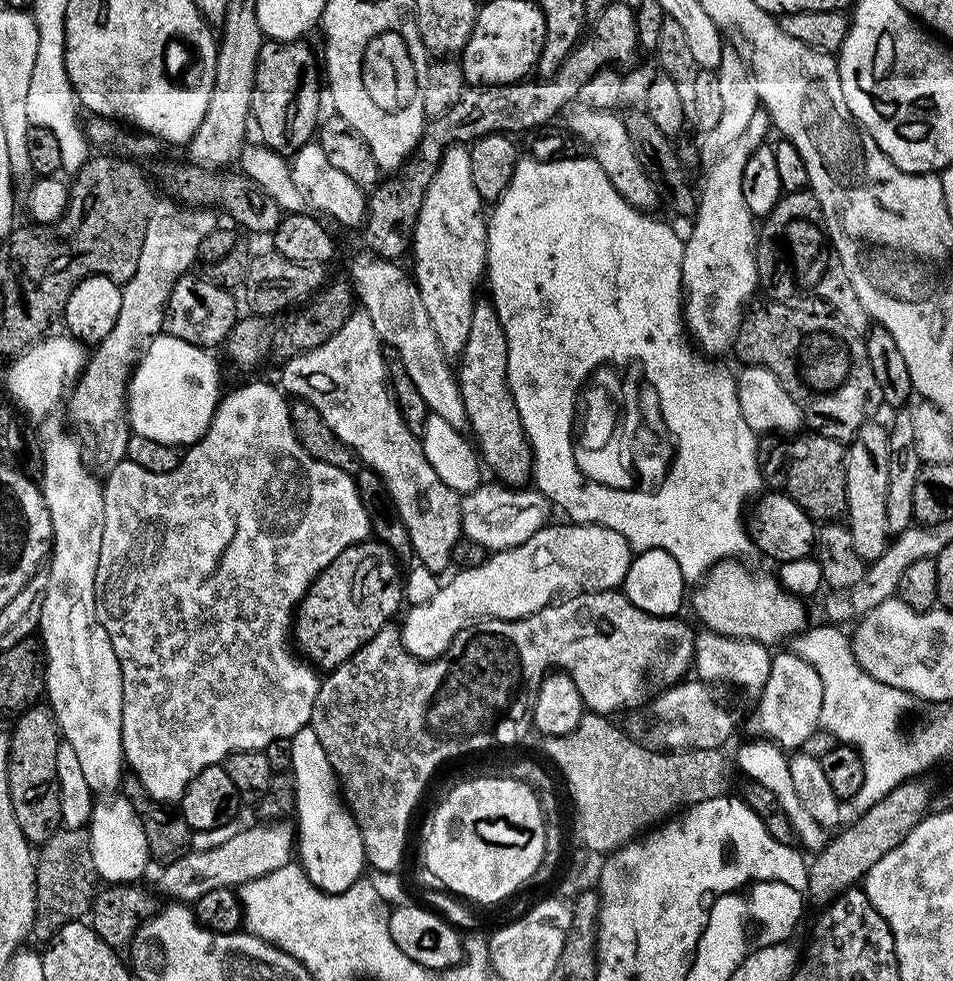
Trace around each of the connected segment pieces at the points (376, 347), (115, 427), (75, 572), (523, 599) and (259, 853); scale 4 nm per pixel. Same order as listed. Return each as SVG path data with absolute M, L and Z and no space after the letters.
M353 310L350 318L346 318L342 330L338 330L338 334L334 334L334 338L322 342L322 346L318 346L314 350L303 352L301 356L296 356L293 360L287 361L283 368L284 373L281 374L280 380L278 379L279 387L289 397L305 400L313 404L318 410L318 414L322 414L322 418L326 418L326 426L330 426L330 430L334 430L334 434L338 434L338 438L342 438L342 442L346 442L346 446L353 448L367 467L374 469L380 475L386 490L392 495L392 501L398 510L398 514L402 514L402 522L406 522L406 530L410 530L410 542L412 543L415 559L419 563L424 564L430 571L437 574L443 573L443 568L449 567L454 546L462 538L460 530L460 496L453 488L446 486L446 482L442 482L442 478L438 478L438 474L434 474L434 466L430 466L430 462L426 462L426 454L424 453L421 437L414 435L408 428L408 423L402 418L400 407L396 405L396 397L390 387L386 348L378 338L378 330L374 330L374 322L370 322L370 314L366 314L363 310Z
M157 203L150 214L150 222L146 222L146 238L142 238L142 254L138 254L138 270L134 270L134 278L130 278L122 285L122 307L118 310L118 322L114 322L114 330L106 334L106 338L100 344L95 345L96 352L87 357L84 370L75 381L71 391L72 412L88 424L92 436L96 439L96 460L104 470L114 467L122 462L128 455L128 438L130 429L128 426L128 382L132 379L132 369L142 351L142 346L147 344L153 336L161 335L164 328L164 312L167 310L167 302L175 283L183 276L189 275L192 263L197 263L199 247L202 238L214 231L218 226L215 211L207 207L185 206L176 204Z
M47 424L43 425L42 491L52 523L52 566L49 565L46 570L46 602L42 602L42 618L38 629L38 640L46 657L46 704L56 716L63 743L74 746L78 753L82 775L86 777L92 793L112 794L121 787L126 775L126 761L122 746L122 670L118 666L118 654L114 654L114 646L96 613L96 575L98 554L102 554L104 486L98 476L96 480L95 474L84 465L84 452L79 442L70 433L64 432L62 425Z
M549 523L548 527L538 530L534 538L526 538L513 548L501 552L493 552L477 568L462 568L456 577L447 584L441 583L438 594L425 604L413 604L403 613L402 639L405 650L418 660L437 660L450 646L453 638L469 624L481 619L518 620L529 616L531 612L542 610L561 598L577 596L583 592L610 592L619 589L626 578L626 570L630 570L630 562L634 550L618 534L618 530L610 530L597 524L564 524Z
M288 820L257 824L235 831L224 843L201 851L189 850L178 862L165 864L160 871L160 888L176 902L195 902L211 890L238 888L250 880L273 873L293 861L296 848L295 825Z

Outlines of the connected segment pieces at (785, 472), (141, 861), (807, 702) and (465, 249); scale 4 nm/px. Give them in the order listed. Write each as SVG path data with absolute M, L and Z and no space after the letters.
M807 434L784 438L781 444L772 448L772 464L765 463L762 468L765 477L776 475L784 485L785 496L807 512L816 522L836 522L848 511L846 502L846 448L839 440L825 436Z
M123 794L113 795L111 798L95 805L92 809L90 827L87 829L92 847L92 857L96 867L97 877L112 886L128 886L136 880L150 865L146 834L142 822L138 818L136 808Z
M791 650L780 651L773 655L770 678L758 693L760 701L756 704L756 728L760 732L757 733L785 750L800 750L806 738L820 728L822 681L809 662Z
M464 146L447 148L440 159L438 170L426 190L422 210L416 219L416 229L412 231L410 257L416 265L410 268L416 281L416 289L422 294L422 306L430 314L430 326L438 334L438 342L445 356L459 357L470 335L470 317L474 315L474 306L478 299L476 287L481 287L488 266L488 222L486 204L481 200L478 190L474 190L474 178L470 178L470 151Z

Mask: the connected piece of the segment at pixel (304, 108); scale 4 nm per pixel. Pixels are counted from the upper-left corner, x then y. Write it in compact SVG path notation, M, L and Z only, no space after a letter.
M265 39L262 50L258 50L254 74L250 113L254 128L256 124L264 147L279 152L285 158L291 157L317 135L318 121L321 119L322 76L318 71L318 56L312 53L310 45L304 43L308 42L303 39Z

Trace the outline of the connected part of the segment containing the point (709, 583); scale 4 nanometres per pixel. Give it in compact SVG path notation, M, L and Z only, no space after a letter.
M721 562L715 564L712 569L707 572L704 576L703 580L699 581L695 585L694 591L696 593L691 593L690 596L690 608L692 604L692 608L696 611L696 616L701 620L703 627L707 629L709 632L717 632L718 634L722 634L723 636L733 636L734 638L742 638L743 640L757 640L759 644L766 644L769 646L775 646L775 644L780 644L783 642L788 642L792 640L793 637L799 635L801 632L805 631L809 627L810 621L808 621L808 612L804 609L805 601L801 599L799 596L793 596L791 592L787 592L784 587L781 586L779 579L775 575L767 576L764 572L747 572L746 569L743 568L743 563L740 562Z

